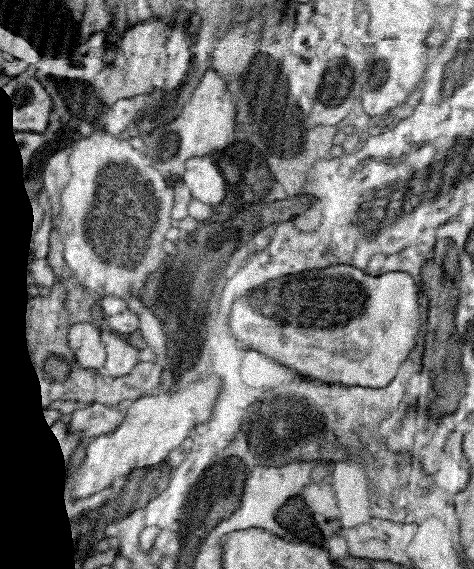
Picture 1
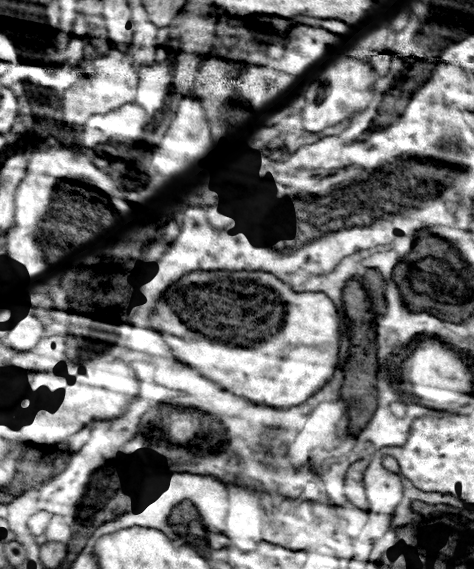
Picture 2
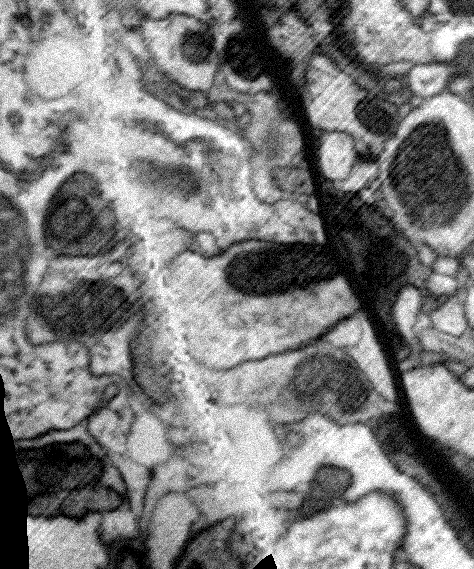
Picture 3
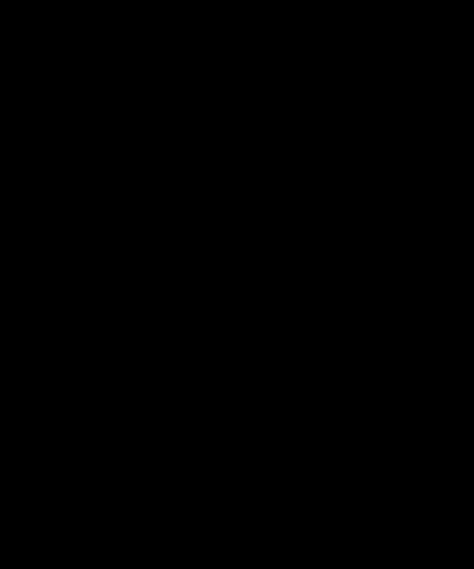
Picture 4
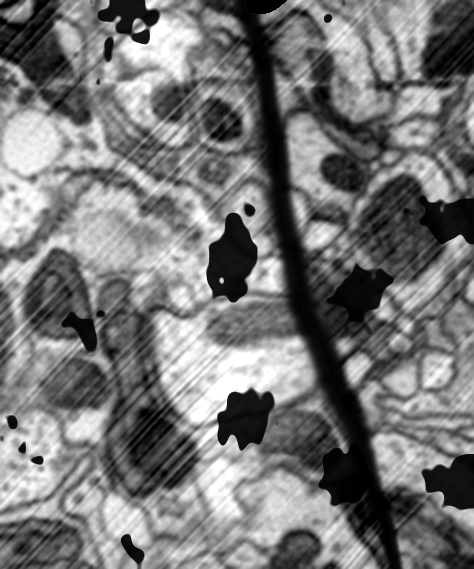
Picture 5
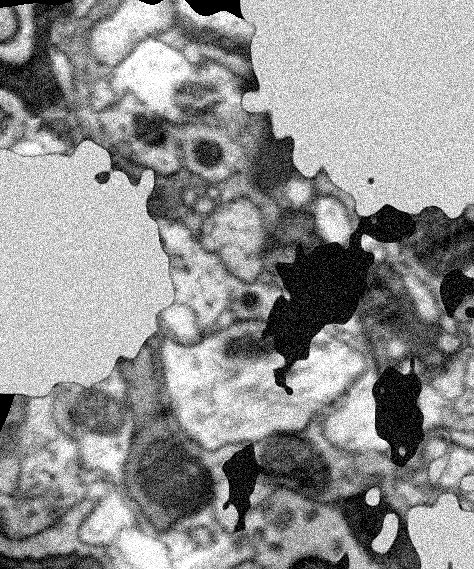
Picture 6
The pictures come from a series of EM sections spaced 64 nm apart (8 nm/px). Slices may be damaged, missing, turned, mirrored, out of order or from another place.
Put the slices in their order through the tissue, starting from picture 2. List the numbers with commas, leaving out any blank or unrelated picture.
2, 1, 3, 5, 6

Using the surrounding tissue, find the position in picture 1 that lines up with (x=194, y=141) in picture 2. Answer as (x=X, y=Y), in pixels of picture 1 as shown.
(x=217, y=101)

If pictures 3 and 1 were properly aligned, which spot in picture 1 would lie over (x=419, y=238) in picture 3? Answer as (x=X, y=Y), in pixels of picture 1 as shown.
(x=132, y=270)

